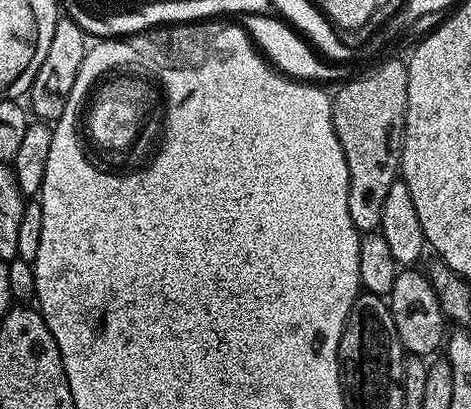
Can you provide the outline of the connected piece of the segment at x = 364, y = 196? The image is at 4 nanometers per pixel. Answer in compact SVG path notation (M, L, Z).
M402 61L383 62L379 70L373 71L372 74L346 82L344 81L338 87L339 91L334 91L331 111L337 140L341 140L341 148L345 152L345 164L349 164L349 216L353 216L353 224L359 231L375 232L381 224L385 196L401 174L399 161L403 151L405 112L407 111L407 67Z

